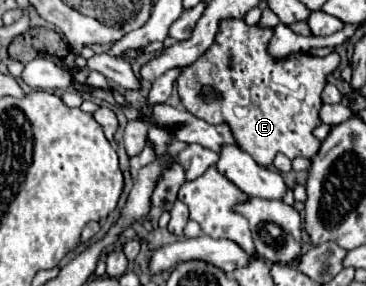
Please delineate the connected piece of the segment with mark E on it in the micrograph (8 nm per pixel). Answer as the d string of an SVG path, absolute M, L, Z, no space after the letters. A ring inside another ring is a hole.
M225 20L213 46L177 78L185 110L209 124L227 124L237 146L251 154L259 166L271 166L277 154L285 154L289 160L297 156L313 158L317 154L321 142L313 136L313 130L321 124L321 92L327 76L339 66L337 52L323 58L305 52L293 52L283 60L275 58L267 52L271 38L271 28L247 26L243 20ZM205 86L215 90L215 100L207 102L203 98Z

